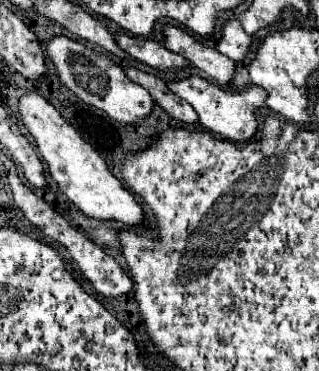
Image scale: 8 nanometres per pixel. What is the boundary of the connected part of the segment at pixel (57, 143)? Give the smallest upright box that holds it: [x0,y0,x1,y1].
[17,90,143,226]

